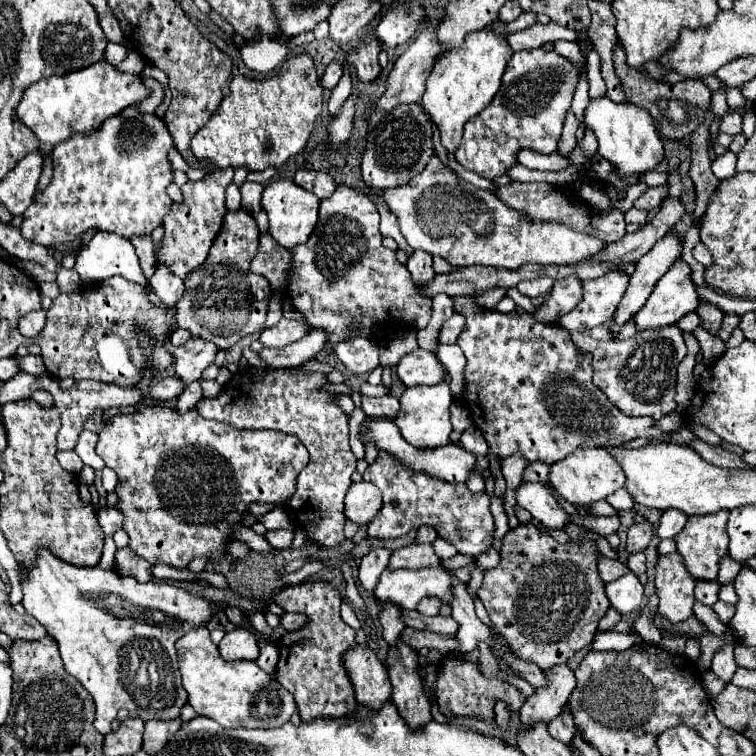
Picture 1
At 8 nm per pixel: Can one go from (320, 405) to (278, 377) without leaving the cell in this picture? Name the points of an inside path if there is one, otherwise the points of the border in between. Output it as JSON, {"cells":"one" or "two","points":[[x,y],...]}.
{"cells":"one","points":[[314,408],[286,395],[290,386]]}

